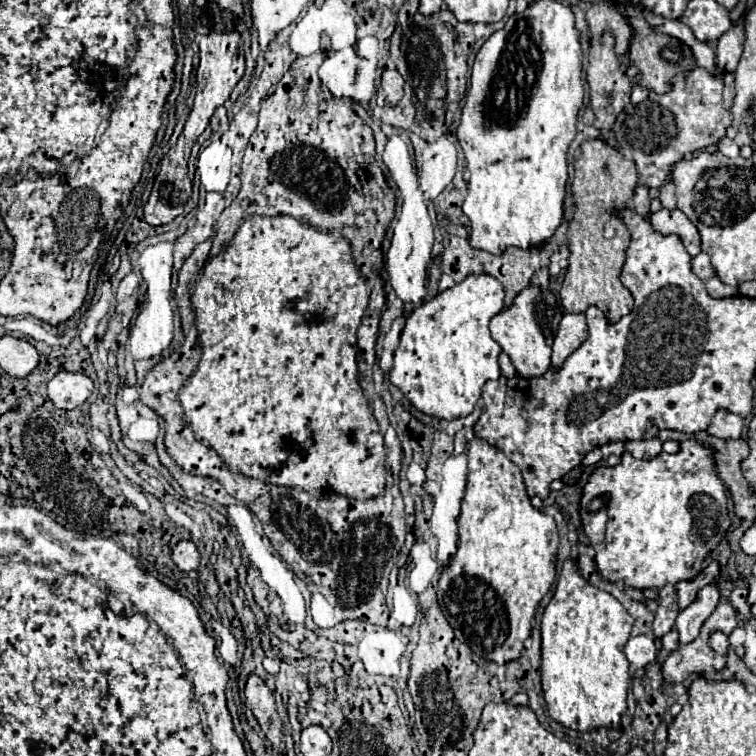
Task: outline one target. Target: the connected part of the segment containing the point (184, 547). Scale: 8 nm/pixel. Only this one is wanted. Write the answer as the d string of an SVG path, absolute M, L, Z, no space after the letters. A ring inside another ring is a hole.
M182 540L172 548L172 560L182 572L192 572L198 568L200 554L198 554L198 548L194 546L194 542Z

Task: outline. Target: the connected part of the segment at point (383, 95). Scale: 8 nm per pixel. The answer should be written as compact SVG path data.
M386 68L382 74L382 84L378 90L380 106L396 106L404 94L404 78L396 68Z

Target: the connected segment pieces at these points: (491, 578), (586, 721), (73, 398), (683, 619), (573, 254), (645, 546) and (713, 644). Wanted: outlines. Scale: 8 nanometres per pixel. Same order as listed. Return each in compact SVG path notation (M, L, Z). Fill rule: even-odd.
M474 436L468 448L468 484L458 516L458 552L438 580L440 610L456 636L486 660L496 664L516 660L524 648L524 640L530 636L534 612L556 578L556 548L556 522L530 504L518 466L510 462L502 450Z
M572 558L564 560L554 598L542 616L542 690L548 706L548 714L562 726L578 732L588 732L594 728L616 728L622 714L626 712L626 696L631 683L628 660L624 656L624 646L628 642L634 618L628 610L608 592L594 588L576 568Z
M60 372L48 382L48 398L60 410L80 408L92 394L94 384L84 374Z
M708 584L698 592L696 600L678 614L676 628L680 632L680 644L690 644L694 638L698 638L700 628L706 622L706 618L714 612L718 598L720 598L718 588Z
M600 140L582 144L582 156L574 162L574 170L576 176L572 182L572 192L576 212L568 228L570 266L560 288L560 302L566 312L584 312L588 306L598 306L610 322L618 322L634 306L632 294L620 282L626 250L630 246L630 234L618 218L618 212L626 208L634 196L638 186L638 170L632 160L624 158L616 148L610 148ZM608 226L616 228L614 238L604 238L604 230Z
M696 440L680 444L678 454L660 452L652 460L636 460L624 452L622 462L614 468L598 468L584 486L580 516L584 532L596 550L598 572L610 580L624 580L626 586L664 588L666 584L678 584L680 580L692 580L702 570L702 560L720 544L724 538L730 518L726 506L726 488L718 478L710 450Z
M714 632L714 634L710 636L710 648L712 648L712 650L716 650L716 652L720 652L720 654L726 654L726 652L728 652L728 646L730 646L728 636L724 636L722 632Z

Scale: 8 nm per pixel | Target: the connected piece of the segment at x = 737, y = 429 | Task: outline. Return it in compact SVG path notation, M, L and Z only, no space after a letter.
M718 410L706 432L716 438L740 438L742 428L744 428L744 420L740 416L726 410Z

